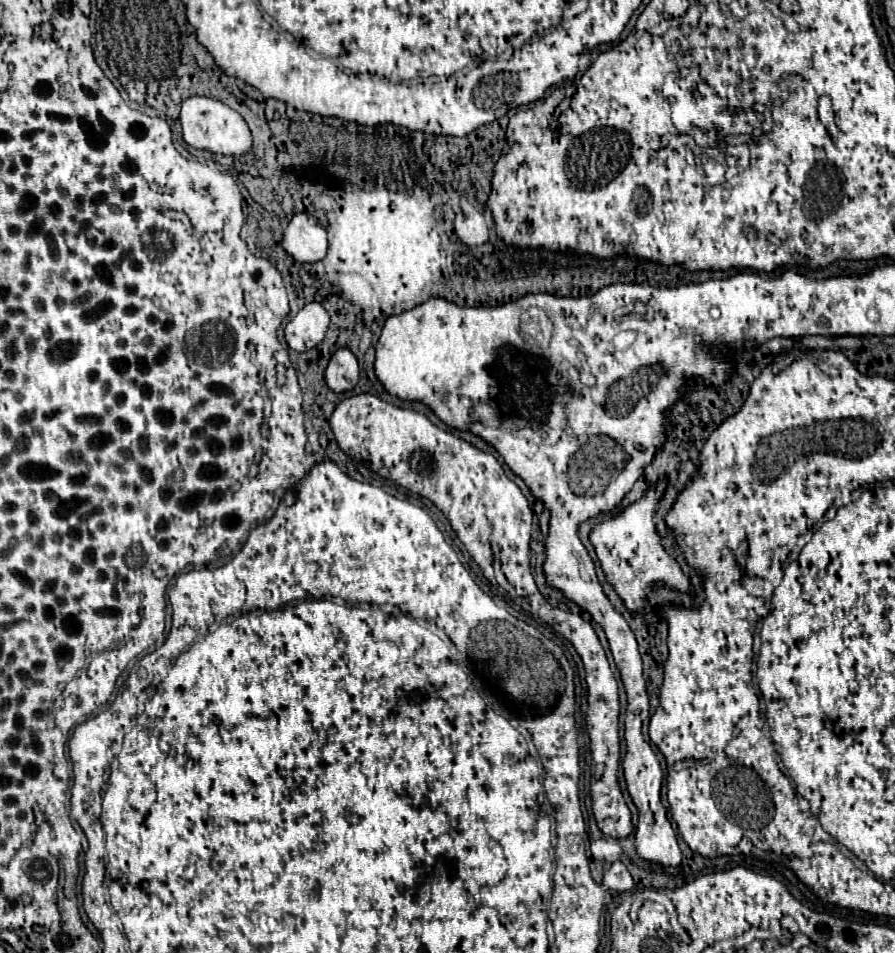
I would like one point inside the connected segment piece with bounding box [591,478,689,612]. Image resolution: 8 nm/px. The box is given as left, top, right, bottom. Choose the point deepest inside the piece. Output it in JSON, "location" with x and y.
{"location":[629,548]}

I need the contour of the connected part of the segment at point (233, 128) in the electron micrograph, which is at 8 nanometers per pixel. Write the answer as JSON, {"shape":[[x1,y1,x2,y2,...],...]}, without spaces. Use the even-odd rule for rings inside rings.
{"shape":[[191,96,183,102,181,108,181,126,183,138,189,146,199,150,209,150,213,154,231,154,243,156,251,150,251,130,243,116,219,100,205,98,205,96]]}

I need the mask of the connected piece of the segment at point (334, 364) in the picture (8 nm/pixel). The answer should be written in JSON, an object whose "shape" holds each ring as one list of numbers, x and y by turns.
{"shape":[[339,348,325,370,327,386,333,392,347,392,359,382,359,364,349,348]]}

